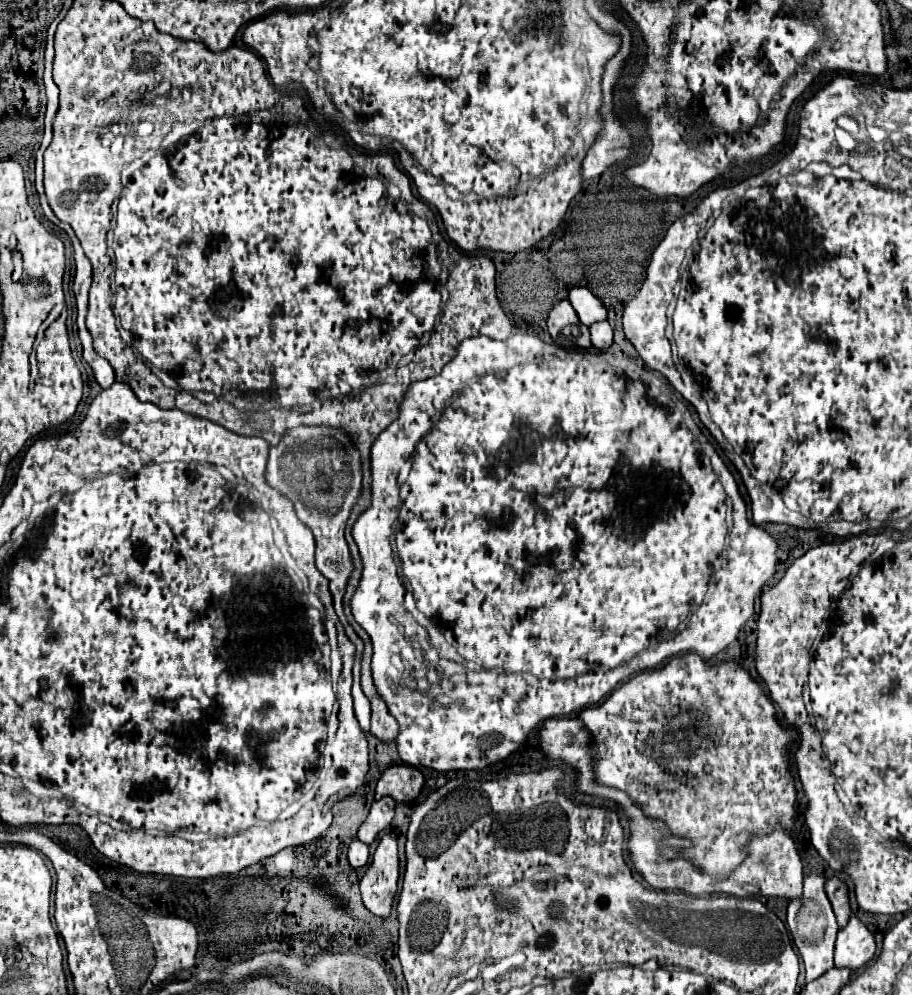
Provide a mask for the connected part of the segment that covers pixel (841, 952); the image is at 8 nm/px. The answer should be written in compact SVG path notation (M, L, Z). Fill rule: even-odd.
M852 914L848 924L838 930L834 964L838 968L858 970L872 960L874 950L876 950L876 944L874 944L872 932L866 928L866 924L862 924Z

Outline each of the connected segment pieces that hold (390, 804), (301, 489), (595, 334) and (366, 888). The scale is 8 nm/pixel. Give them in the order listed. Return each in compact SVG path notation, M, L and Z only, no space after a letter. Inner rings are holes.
M384 796L380 800L376 800L370 808L370 814L368 818L362 822L360 830L358 830L358 838L364 842L364 844L370 844L374 842L374 838L388 830L390 828L390 822L394 818L394 800L390 796Z
M296 428L290 430L288 436L278 446L270 446L270 460L268 460L268 472L266 472L268 484L272 484L276 490L284 492L294 502L298 518L314 532L316 538L316 568L330 580L330 592L334 596L334 608L336 614L346 630L346 636L356 646L354 656L354 684L352 684L352 696L354 696L354 712L364 732L370 730L370 702L366 700L362 686L360 686L360 652L362 652L362 640L356 636L352 626L348 624L344 612L342 612L342 596L346 582L352 572L352 560L350 552L344 540L344 526L350 516L350 510L360 494L362 484L362 472L360 472L360 454L356 454L352 442L344 436L344 432L336 428ZM288 440L300 440L300 444L314 444L314 450L300 452L300 450L288 450Z
M606 320L592 324L590 326L590 334L592 334L592 344L596 348L600 348L600 350L612 344L612 326Z
M384 834L378 842L370 866L360 880L362 902L372 914L380 918L386 918L390 914L398 890L398 876L398 842L394 836Z

